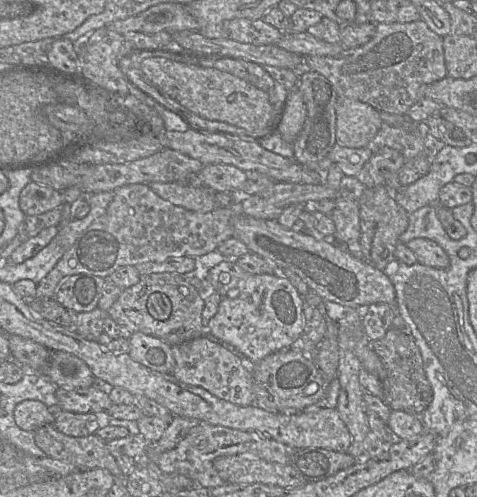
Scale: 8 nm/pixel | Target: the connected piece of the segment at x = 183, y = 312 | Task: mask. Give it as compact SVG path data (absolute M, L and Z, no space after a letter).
M152 273L141 276L137 284L122 290L107 313L114 322L127 327L131 333L141 332L175 346L204 336L202 324L204 306L205 301L182 275Z

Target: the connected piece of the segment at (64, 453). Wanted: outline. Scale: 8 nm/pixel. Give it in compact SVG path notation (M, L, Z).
M46 424L34 431L34 441L47 457L72 464L78 470L106 469L115 480L125 481L106 441L96 434L72 437L59 432L53 424Z

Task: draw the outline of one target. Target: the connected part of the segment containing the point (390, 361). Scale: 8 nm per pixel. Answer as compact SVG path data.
M391 326L382 338L371 341L371 344L384 368L384 379L380 380L383 389L383 401L392 410L422 415L432 401L433 392L423 369L421 352L413 336Z

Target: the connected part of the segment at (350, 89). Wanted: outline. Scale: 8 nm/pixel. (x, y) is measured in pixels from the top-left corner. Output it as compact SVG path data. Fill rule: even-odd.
M423 20L408 23L378 23L375 35L367 43L345 49L337 56L305 56L304 69L319 72L334 86L338 97L347 97L367 103L392 114L406 114L423 96L424 88L448 76L445 64L443 37L433 32Z

